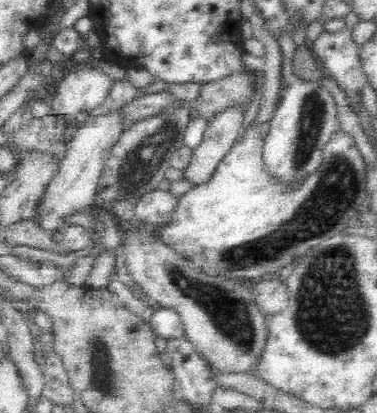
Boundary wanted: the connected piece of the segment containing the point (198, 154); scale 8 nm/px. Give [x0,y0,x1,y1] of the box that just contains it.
[182,109,243,185]

